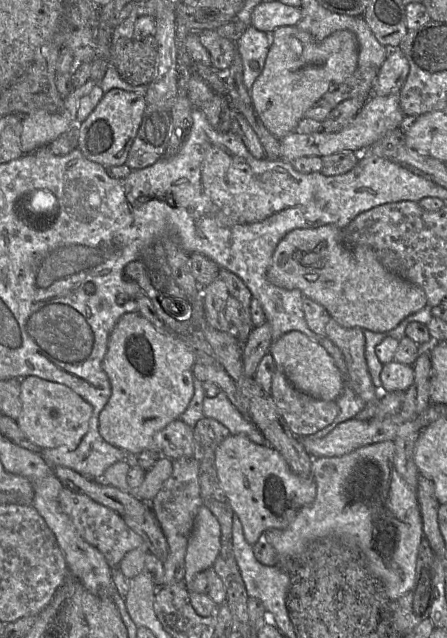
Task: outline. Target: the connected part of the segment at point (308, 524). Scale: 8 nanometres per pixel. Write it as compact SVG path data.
M394 441L363 446L339 457L311 457L311 476L316 484L315 500L301 508L286 528L264 532L277 553L278 564L280 557L297 556L318 539L339 538L361 553L370 573L384 583L389 600L394 601L406 594L414 585L418 549L424 534L416 491L396 471L394 458Z

